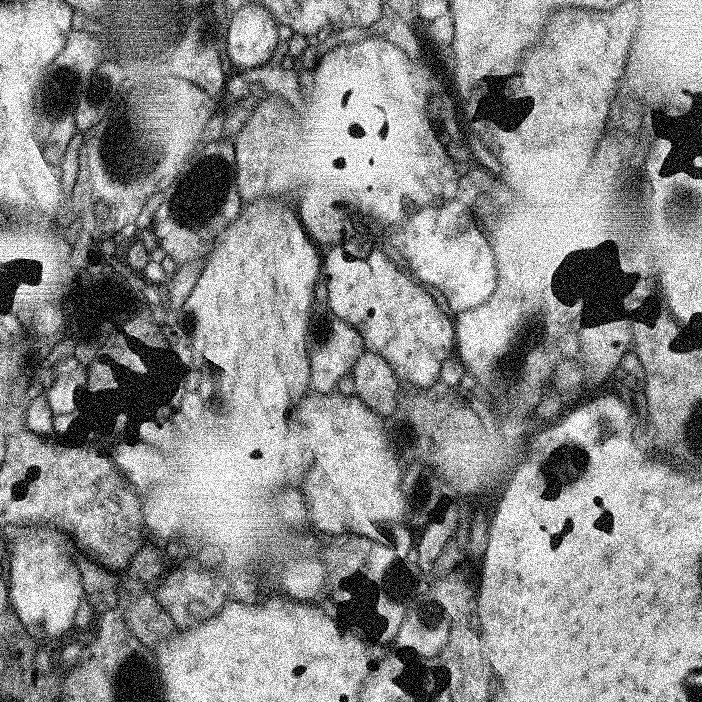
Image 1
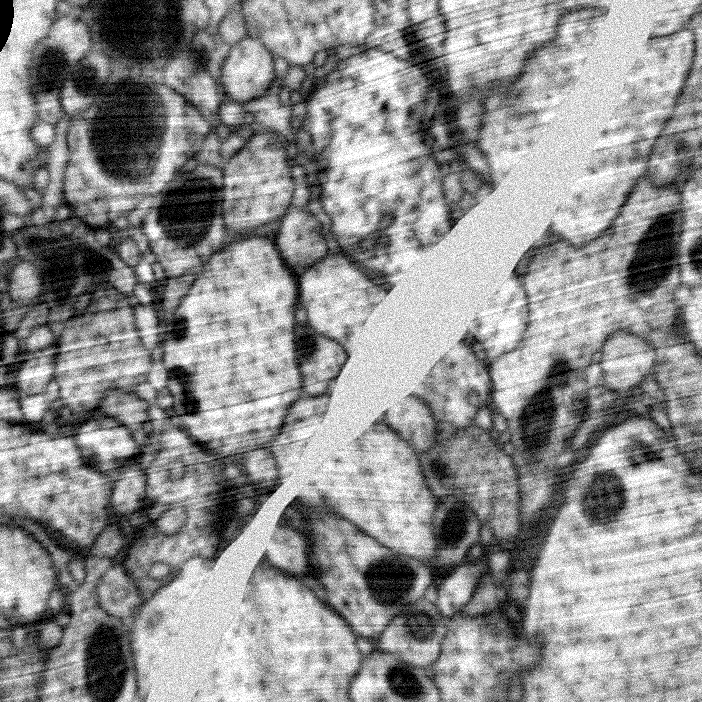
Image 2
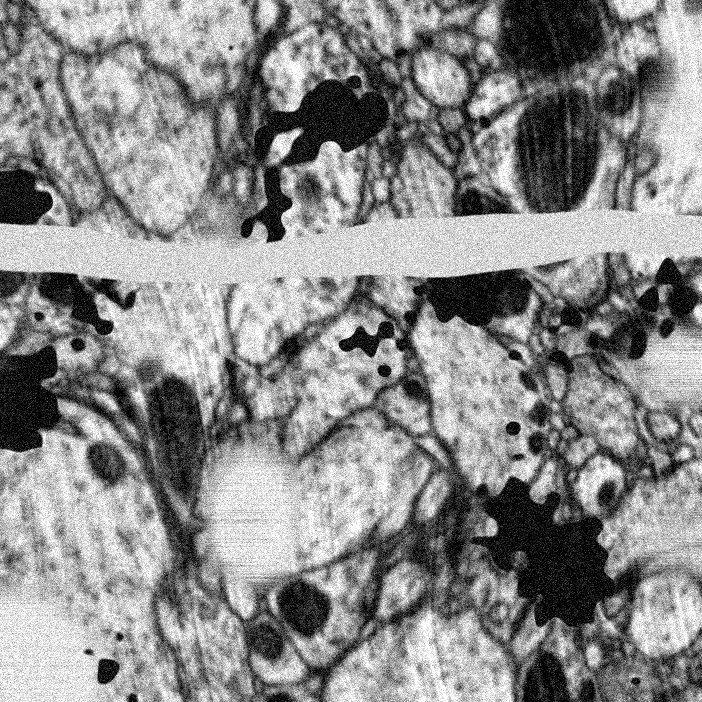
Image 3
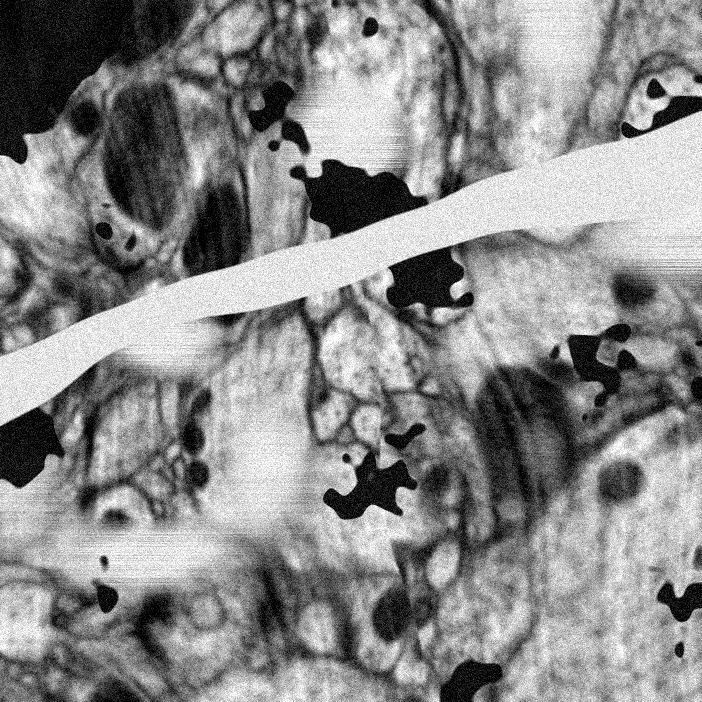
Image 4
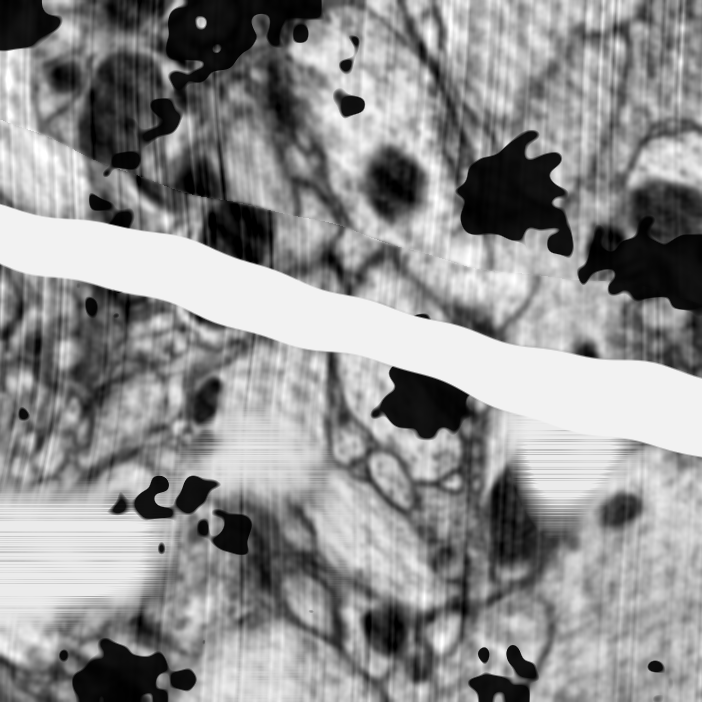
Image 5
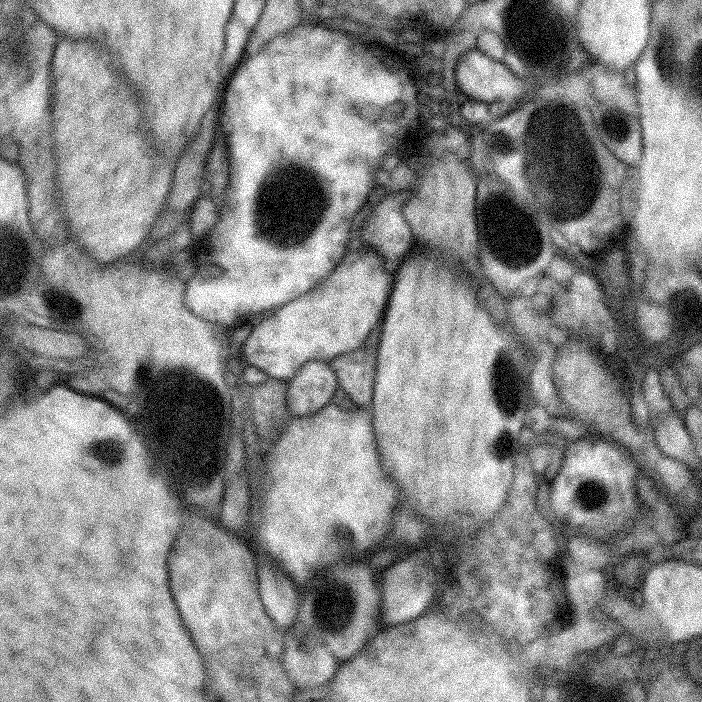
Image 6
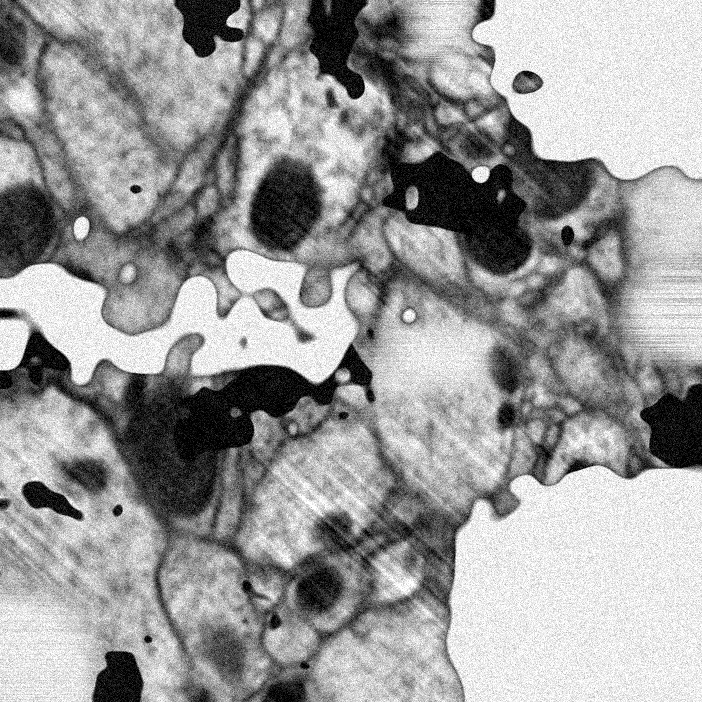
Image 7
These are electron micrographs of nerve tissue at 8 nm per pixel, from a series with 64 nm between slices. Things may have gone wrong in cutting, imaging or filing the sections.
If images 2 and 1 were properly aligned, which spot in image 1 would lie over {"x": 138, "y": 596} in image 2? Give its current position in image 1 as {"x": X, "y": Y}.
{"x": 177, "y": 632}

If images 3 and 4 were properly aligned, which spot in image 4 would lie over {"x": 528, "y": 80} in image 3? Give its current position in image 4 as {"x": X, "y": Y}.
{"x": 161, "y": 57}

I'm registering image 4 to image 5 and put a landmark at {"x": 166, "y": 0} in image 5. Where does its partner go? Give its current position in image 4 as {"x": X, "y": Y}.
{"x": 183, "y": 21}

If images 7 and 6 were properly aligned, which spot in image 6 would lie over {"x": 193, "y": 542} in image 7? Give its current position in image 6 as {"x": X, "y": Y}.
{"x": 204, "y": 523}

